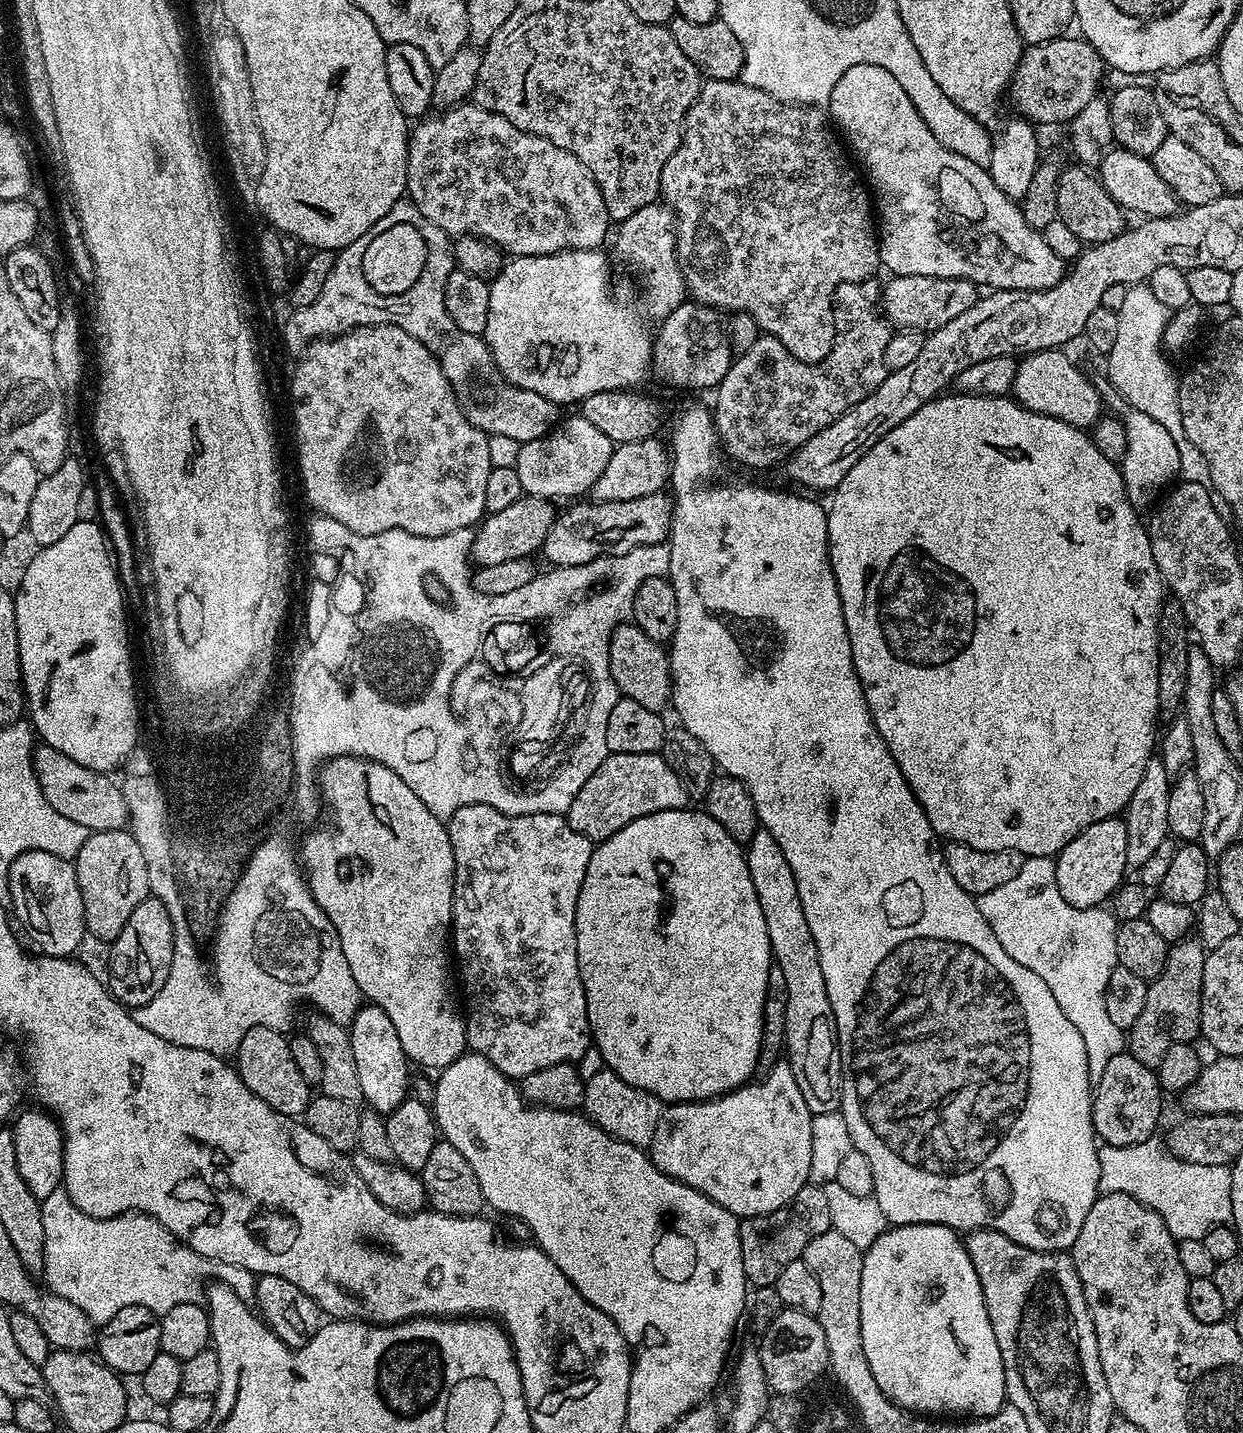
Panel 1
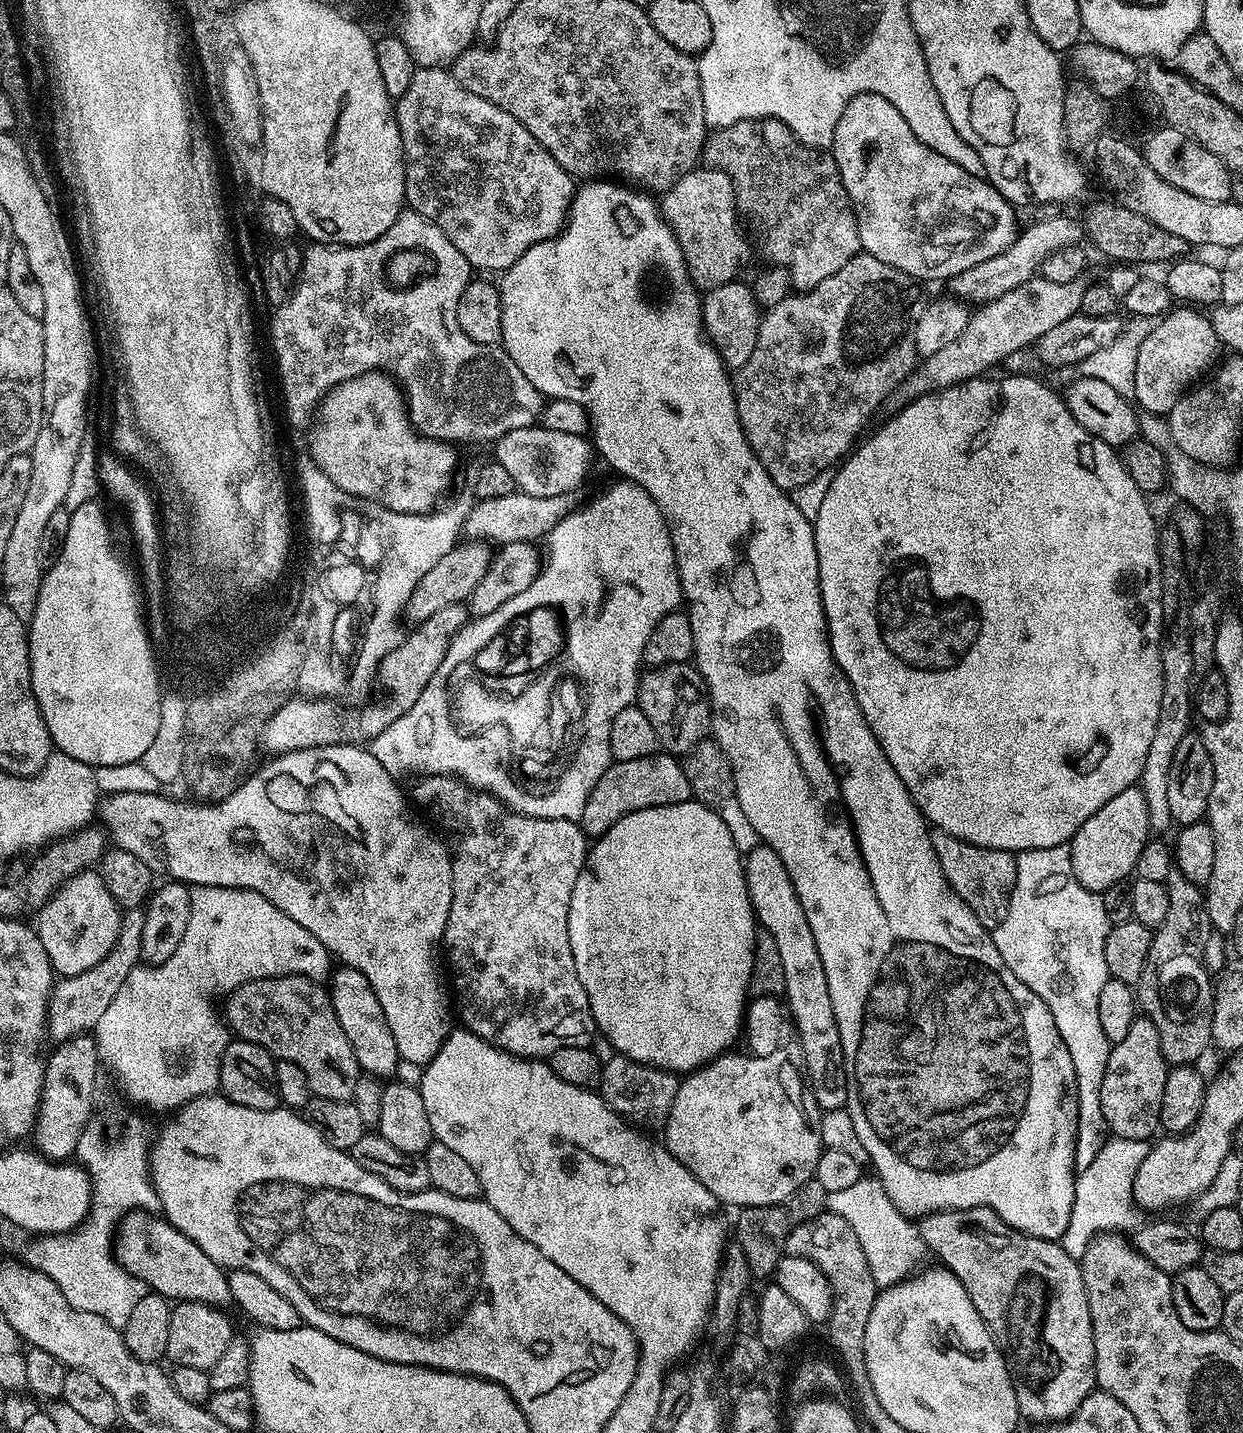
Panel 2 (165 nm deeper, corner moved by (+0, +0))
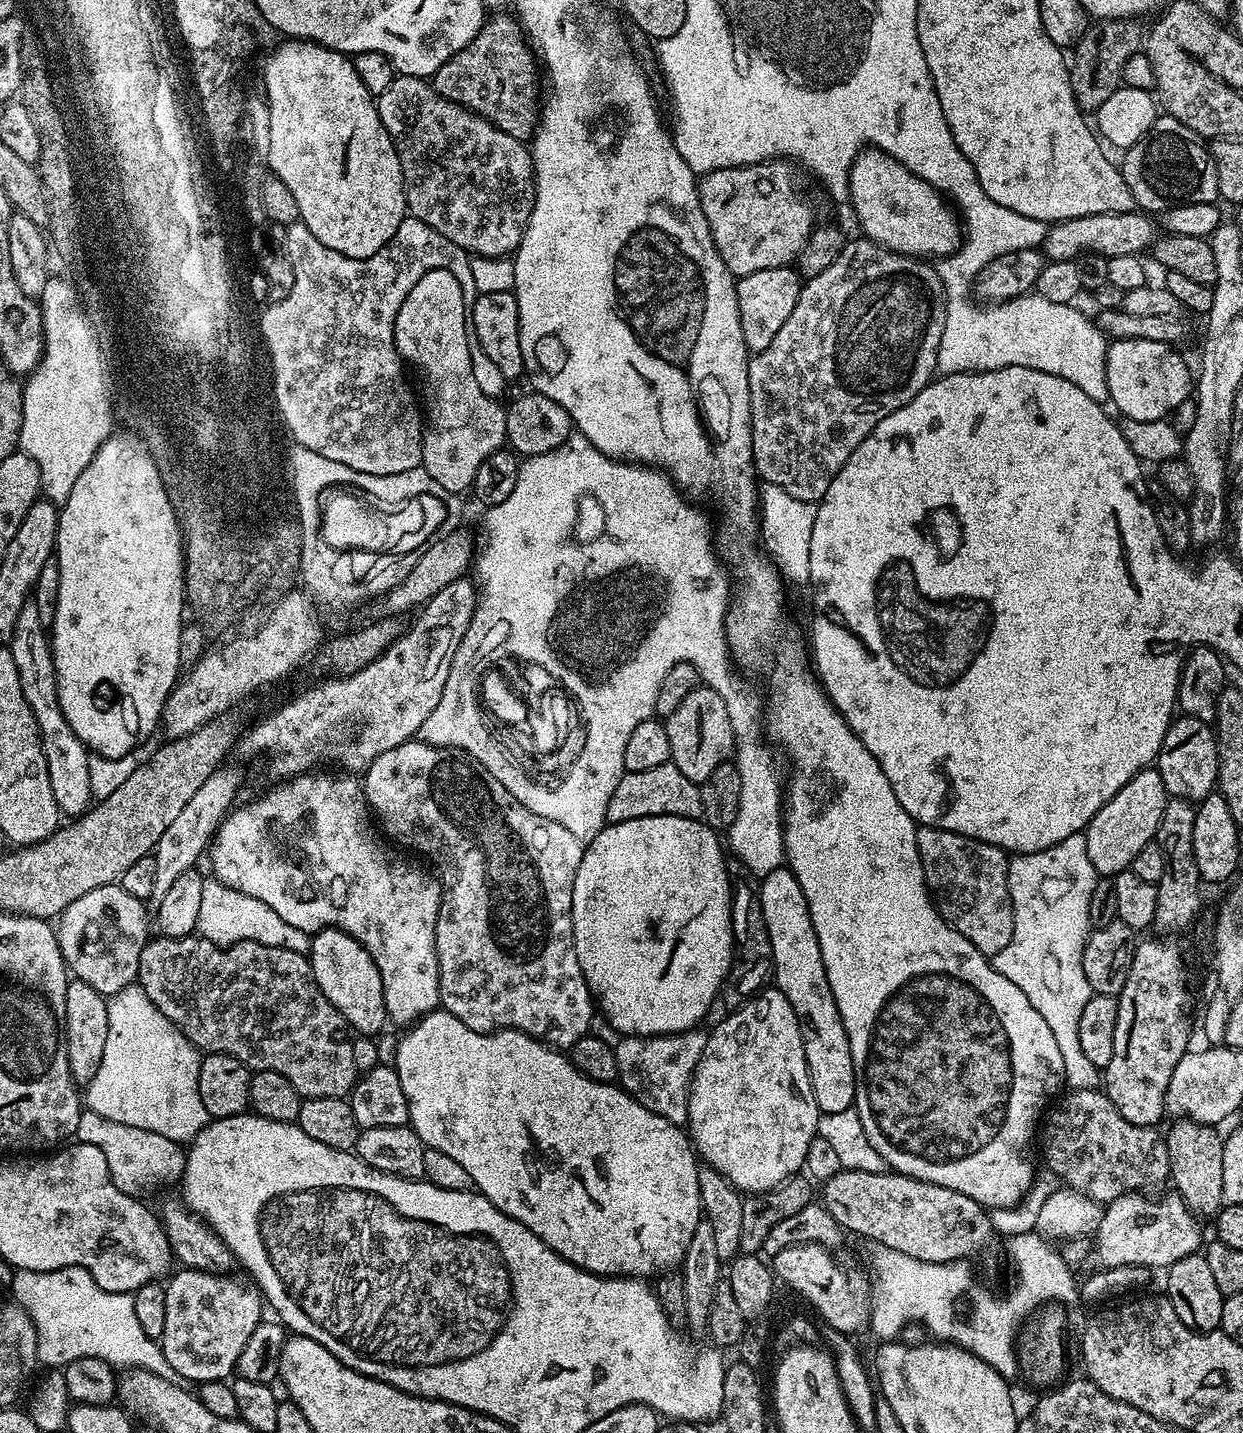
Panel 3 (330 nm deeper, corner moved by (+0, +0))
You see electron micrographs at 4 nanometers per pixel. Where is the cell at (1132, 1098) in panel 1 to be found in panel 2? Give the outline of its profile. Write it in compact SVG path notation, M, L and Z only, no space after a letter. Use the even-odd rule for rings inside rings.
M1143 1014L1137 1015L1126 1038L1112 1045L1112 1053L1106 1062L1106 1078L1102 1078L1102 1118L1105 1129L1112 1136L1151 1141L1157 1135L1155 1132L1160 1128L1162 1090L1166 1087L1169 1067L1164 1061L1162 1046L1158 1042L1158 1030L1154 1030L1154 1022L1150 1022Z

